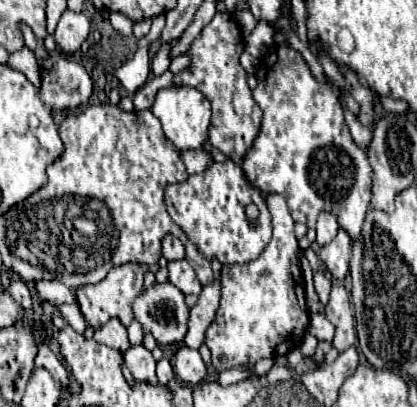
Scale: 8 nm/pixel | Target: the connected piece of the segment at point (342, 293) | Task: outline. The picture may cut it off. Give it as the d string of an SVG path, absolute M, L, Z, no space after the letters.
M333 283L331 289L331 299L325 305L325 317L335 325L335 337L333 337L333 347L343 353L347 347L355 345L357 331L355 331L355 317L353 309L349 303L349 295L343 285Z

